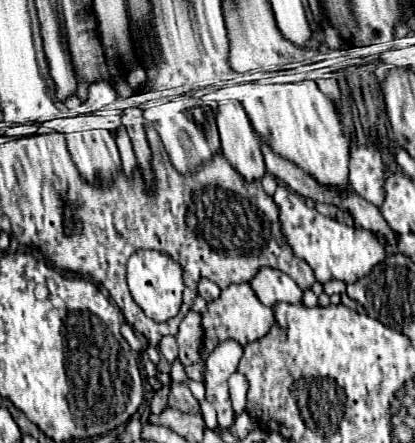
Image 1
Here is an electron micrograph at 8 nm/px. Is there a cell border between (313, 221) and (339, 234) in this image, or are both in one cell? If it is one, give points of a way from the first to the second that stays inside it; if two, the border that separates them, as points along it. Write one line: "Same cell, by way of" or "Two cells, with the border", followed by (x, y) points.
Same cell, by way of (325, 233)

